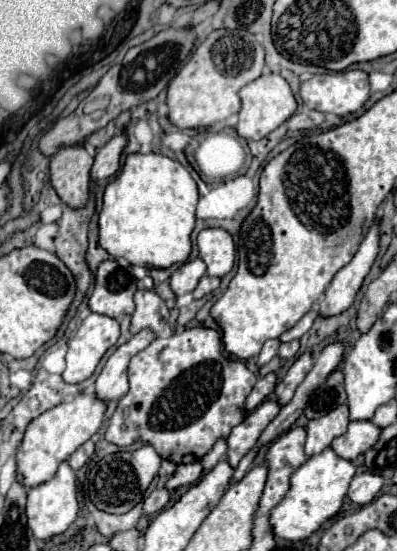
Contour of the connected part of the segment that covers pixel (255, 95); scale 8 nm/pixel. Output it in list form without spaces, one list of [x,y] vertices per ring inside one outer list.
[[[262,74],[260,78],[256,78],[254,82],[246,84],[240,90],[240,98],[242,98],[242,108],[238,114],[236,132],[246,140],[264,138],[272,130],[276,130],[284,120],[288,120],[296,110],[296,100],[292,96],[292,90],[280,74]]]

